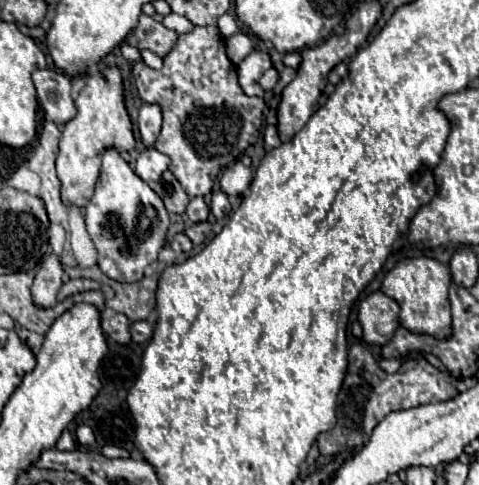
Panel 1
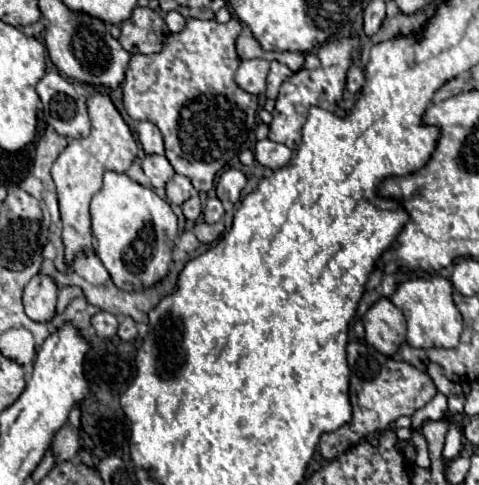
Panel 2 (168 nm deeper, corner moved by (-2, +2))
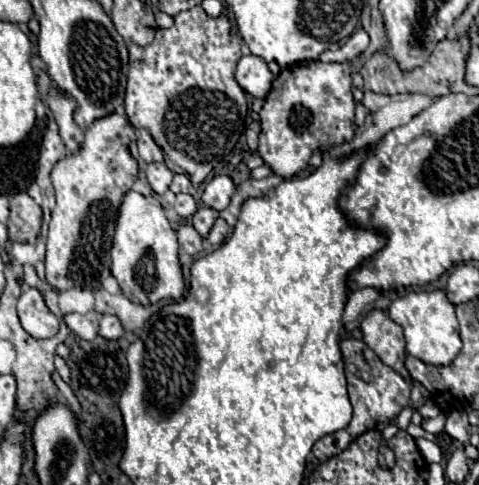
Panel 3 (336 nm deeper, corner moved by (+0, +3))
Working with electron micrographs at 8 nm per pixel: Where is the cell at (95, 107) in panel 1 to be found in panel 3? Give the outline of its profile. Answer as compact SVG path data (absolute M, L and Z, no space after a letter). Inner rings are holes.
M118 114L96 120L92 126L86 128L86 140L80 152L66 156L52 170L52 184L56 188L56 208L52 212L48 230L46 282L58 292L66 292L72 288L98 290L102 286L102 278L110 276L110 244L114 236L118 208L122 204L122 196L130 192L138 176L138 162L132 158L128 148L134 138L134 128L128 120L120 118Z

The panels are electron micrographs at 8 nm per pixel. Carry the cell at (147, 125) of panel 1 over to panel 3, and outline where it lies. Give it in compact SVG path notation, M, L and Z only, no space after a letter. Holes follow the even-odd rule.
M138 130L138 150L146 162L162 162L164 160L162 148L152 140L152 136L146 130Z

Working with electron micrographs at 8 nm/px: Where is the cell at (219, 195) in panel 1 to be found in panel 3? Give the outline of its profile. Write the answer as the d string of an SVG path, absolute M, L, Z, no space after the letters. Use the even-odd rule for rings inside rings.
M200 206L198 212L192 216L192 226L196 228L196 232L206 238L210 228L214 226L214 220L216 220L216 212L212 208L206 208L206 206Z

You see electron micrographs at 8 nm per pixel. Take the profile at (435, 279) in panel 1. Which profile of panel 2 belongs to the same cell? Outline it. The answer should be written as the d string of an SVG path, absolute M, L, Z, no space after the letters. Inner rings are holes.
M442 275L416 277L400 283L390 301L402 309L408 323L408 343L412 347L446 347L452 349L460 341L462 315L452 301L452 283Z

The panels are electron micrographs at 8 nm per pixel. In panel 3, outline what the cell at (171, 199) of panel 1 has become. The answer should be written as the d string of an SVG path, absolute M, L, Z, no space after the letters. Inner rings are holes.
M176 174L176 176L174 176L174 182L172 182L170 190L172 190L174 194L188 193L193 197L197 196L197 190L193 187L191 182L188 182L188 178L182 176L182 174Z

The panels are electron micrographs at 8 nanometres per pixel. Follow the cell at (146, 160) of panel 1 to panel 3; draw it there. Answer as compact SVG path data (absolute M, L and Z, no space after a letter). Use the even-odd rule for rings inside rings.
M154 162L154 164L148 164L148 168L146 168L146 178L156 194L164 194L168 190L172 176L174 174L166 168L166 164Z

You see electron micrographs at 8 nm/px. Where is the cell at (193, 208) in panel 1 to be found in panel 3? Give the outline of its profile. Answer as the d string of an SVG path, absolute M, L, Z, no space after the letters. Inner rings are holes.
M178 194L176 202L174 202L174 210L182 216L182 218L190 218L196 212L196 202L190 194Z

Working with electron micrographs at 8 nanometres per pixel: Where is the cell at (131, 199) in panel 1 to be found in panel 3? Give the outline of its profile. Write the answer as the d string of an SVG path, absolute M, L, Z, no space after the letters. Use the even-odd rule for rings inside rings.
M128 192L120 206L112 248L112 276L118 280L124 296L134 304L148 306L164 298L180 300L184 296L176 232L170 228L162 206L138 192Z

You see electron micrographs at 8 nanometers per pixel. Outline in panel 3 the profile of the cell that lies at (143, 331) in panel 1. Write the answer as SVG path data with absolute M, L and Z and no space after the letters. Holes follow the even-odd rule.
M102 316L98 328L100 328L98 334L108 340L118 340L124 334L124 328L116 316Z

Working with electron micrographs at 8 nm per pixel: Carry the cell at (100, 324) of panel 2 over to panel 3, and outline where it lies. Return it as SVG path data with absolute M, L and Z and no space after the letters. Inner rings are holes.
M88 312L88 314L64 314L66 326L82 340L94 340L98 336L98 312Z

